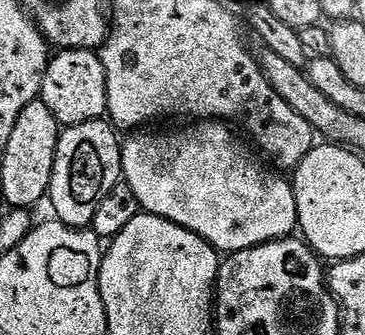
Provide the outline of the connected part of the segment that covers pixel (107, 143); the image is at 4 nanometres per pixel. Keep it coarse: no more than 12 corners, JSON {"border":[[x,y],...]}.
{"border":[[106,119],[59,132],[48,194],[57,220],[93,226],[123,180]]}

